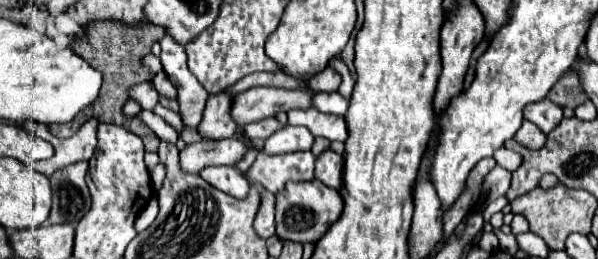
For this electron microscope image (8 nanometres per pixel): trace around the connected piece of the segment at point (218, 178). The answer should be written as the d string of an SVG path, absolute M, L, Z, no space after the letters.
M208 166L200 172L200 176L214 188L218 188L234 198L244 198L250 188L244 174L234 166Z

